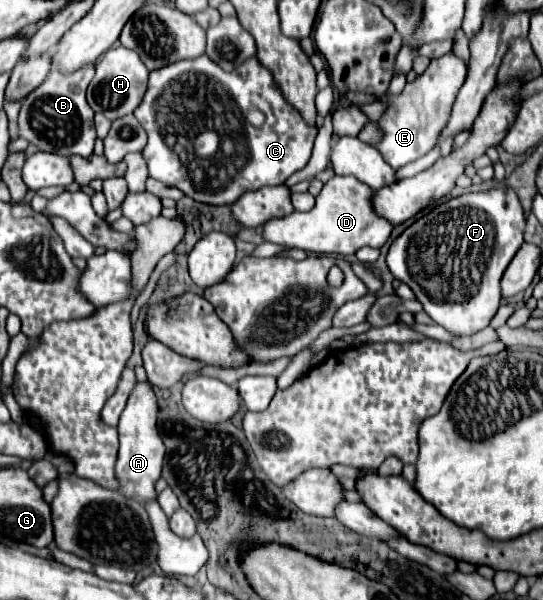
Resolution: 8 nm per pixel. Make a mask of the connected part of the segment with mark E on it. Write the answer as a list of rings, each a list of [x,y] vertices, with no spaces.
[[[448,52],[442,58],[432,60],[426,72],[420,74],[414,82],[406,84],[400,96],[386,98],[390,102],[390,108],[378,122],[380,128],[384,130],[384,138],[380,144],[376,144],[376,148],[394,170],[406,166],[412,160],[422,158],[434,148],[442,128],[448,122],[454,98],[464,80],[466,80],[466,64],[454,52]]]

